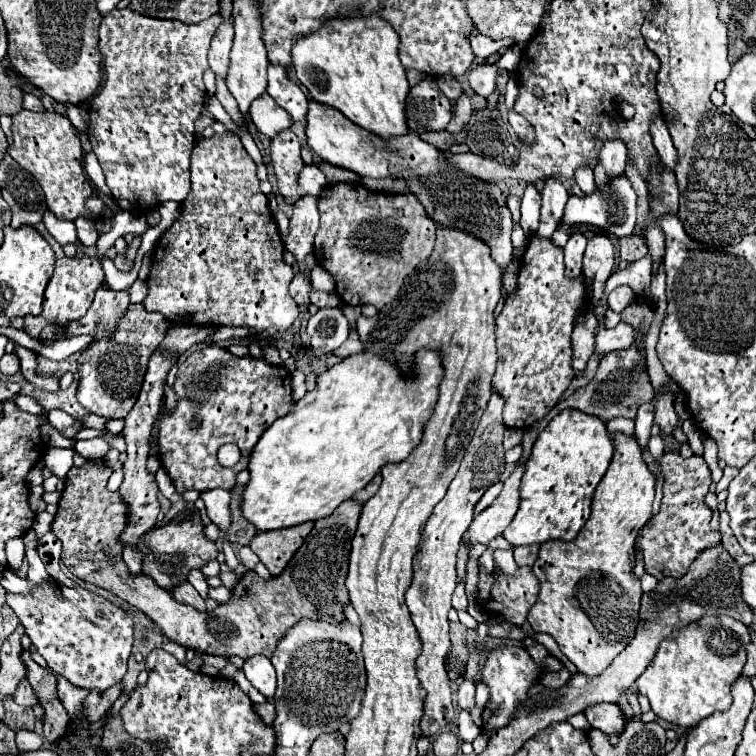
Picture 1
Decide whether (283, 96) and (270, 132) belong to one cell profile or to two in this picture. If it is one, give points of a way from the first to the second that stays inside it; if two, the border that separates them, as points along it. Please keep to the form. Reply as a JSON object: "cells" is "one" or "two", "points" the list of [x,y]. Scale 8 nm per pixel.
{"cells":"two","points":[[266,93],[269,94],[269,97],[273,98],[273,101],[278,106],[281,106],[292,116],[293,123]]}

